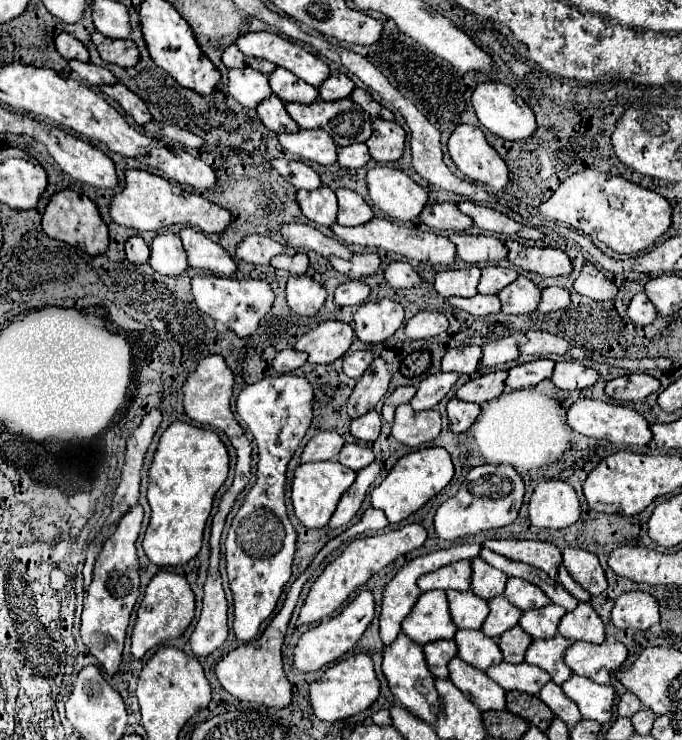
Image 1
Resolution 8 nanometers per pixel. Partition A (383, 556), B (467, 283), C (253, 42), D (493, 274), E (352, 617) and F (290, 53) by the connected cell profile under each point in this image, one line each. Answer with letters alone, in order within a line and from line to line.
A
B
C F
D
E

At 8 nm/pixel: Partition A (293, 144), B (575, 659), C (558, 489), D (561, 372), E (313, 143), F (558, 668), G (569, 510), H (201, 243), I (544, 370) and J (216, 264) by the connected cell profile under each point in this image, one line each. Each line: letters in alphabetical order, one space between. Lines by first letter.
A E
B
C G
D
F
H J
I

